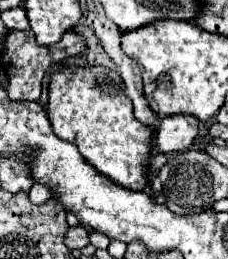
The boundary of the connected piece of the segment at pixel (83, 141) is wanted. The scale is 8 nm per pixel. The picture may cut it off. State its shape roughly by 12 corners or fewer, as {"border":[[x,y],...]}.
{"border":[[107,68],[51,76],[49,122],[127,190],[145,190],[151,128]]}

